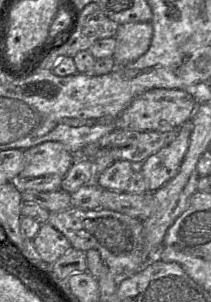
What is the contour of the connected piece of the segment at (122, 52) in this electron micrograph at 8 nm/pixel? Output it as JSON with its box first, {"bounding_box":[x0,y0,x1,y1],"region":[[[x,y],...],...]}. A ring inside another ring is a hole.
{"bounding_box":[113,22,153,65],"region":[[[151,22],[125,23],[118,26],[113,58],[117,65],[134,62],[149,49],[153,36]]]}

